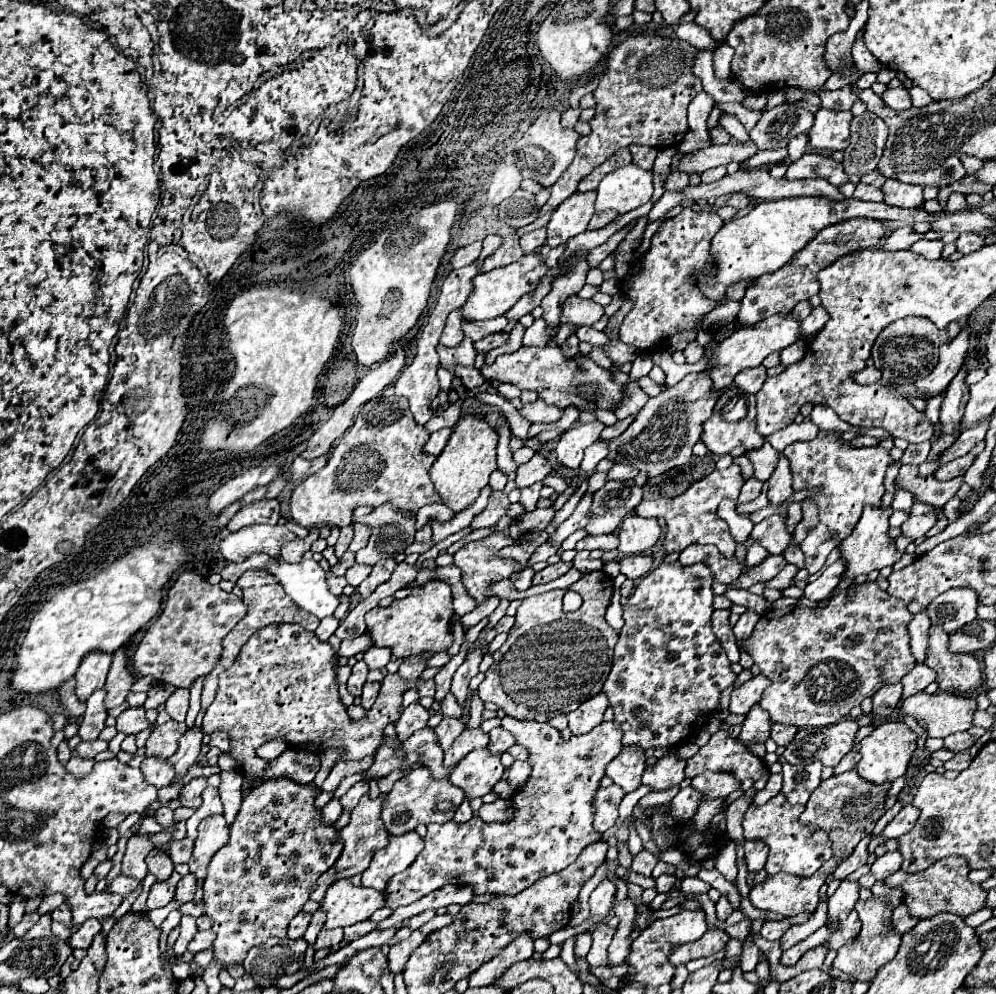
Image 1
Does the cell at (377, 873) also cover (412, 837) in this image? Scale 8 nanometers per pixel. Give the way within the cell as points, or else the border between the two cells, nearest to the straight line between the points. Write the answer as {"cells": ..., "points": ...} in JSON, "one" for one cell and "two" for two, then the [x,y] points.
{"cells":"one","points":[[388,870]]}

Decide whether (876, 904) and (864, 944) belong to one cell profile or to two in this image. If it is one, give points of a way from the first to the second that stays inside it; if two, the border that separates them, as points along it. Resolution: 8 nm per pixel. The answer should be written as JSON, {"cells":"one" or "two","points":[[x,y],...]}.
{"cells":"one","points":[[873,924]]}

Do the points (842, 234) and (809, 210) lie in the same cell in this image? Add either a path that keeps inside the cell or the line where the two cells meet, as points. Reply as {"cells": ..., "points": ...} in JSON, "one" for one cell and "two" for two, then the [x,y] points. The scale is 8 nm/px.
{"cells":"two","points":[[788,262],[811,241],[814,241],[814,238],[817,238],[817,235],[828,226],[838,225],[846,220],[856,218],[871,218],[881,221]]}

